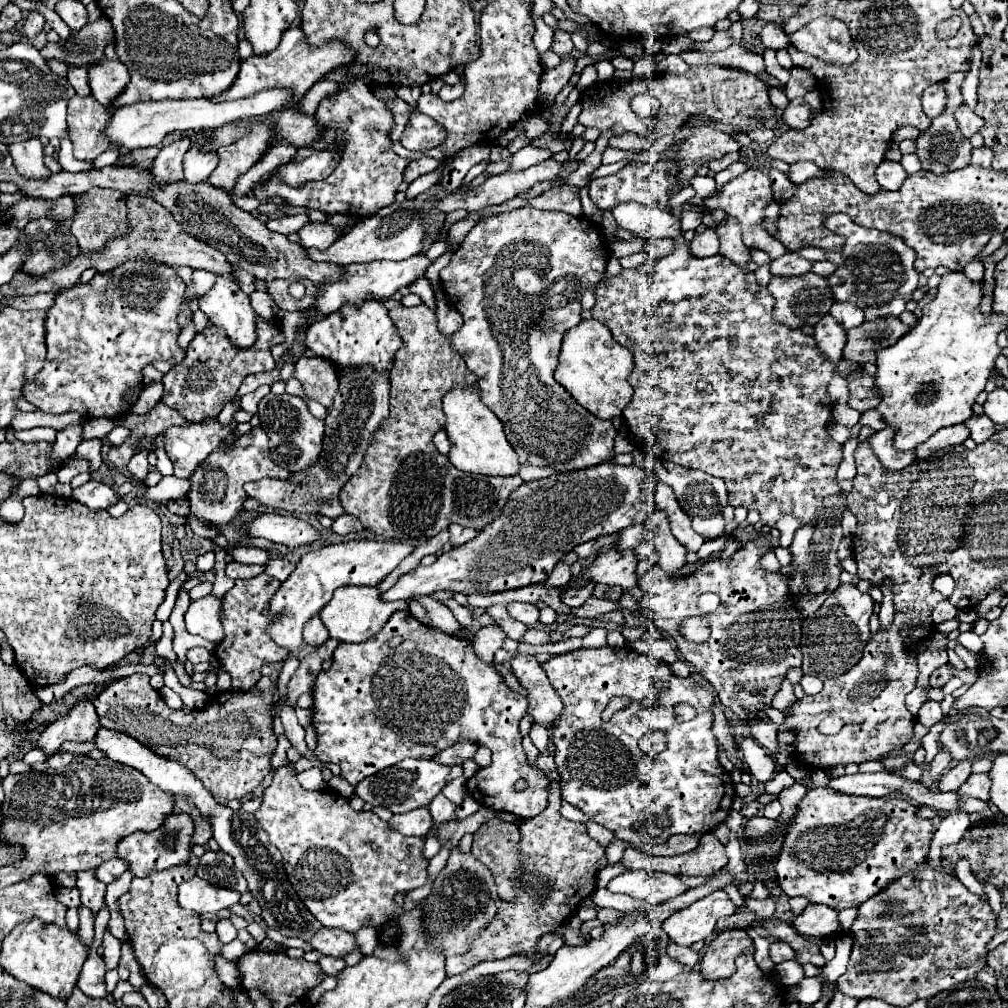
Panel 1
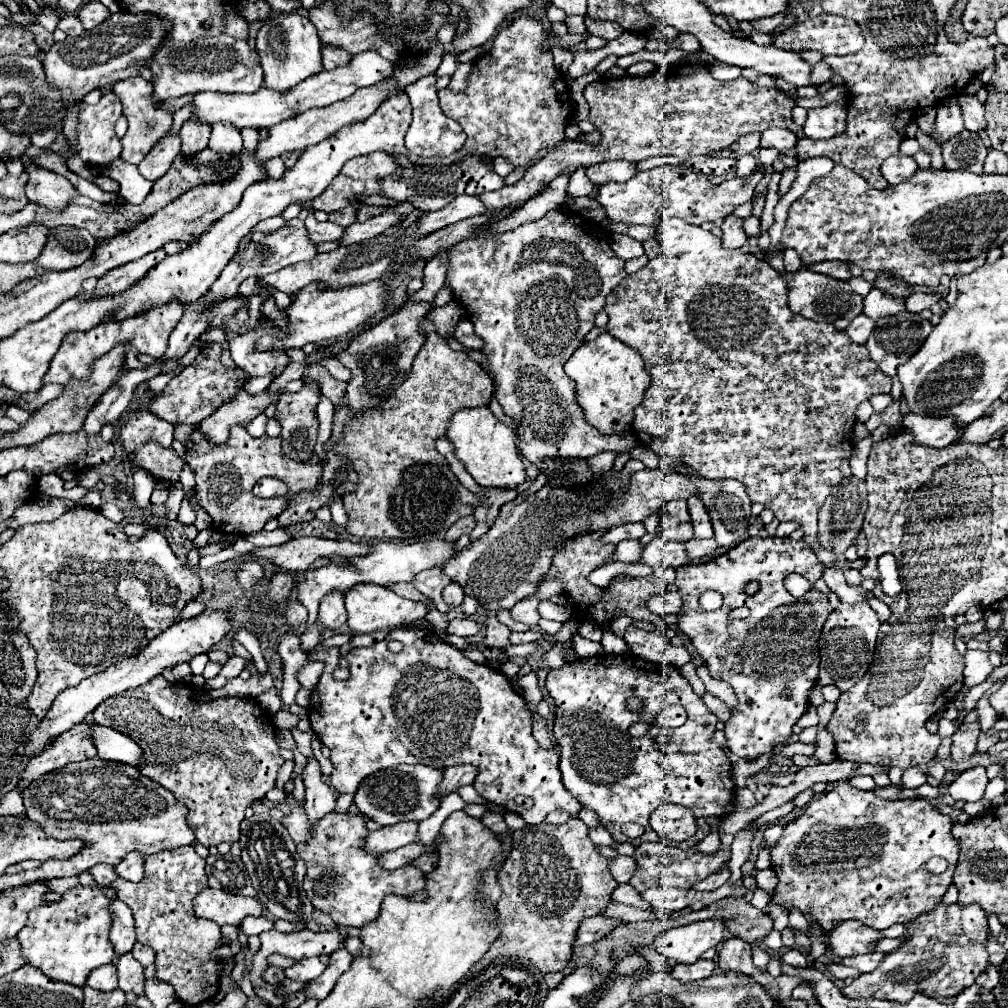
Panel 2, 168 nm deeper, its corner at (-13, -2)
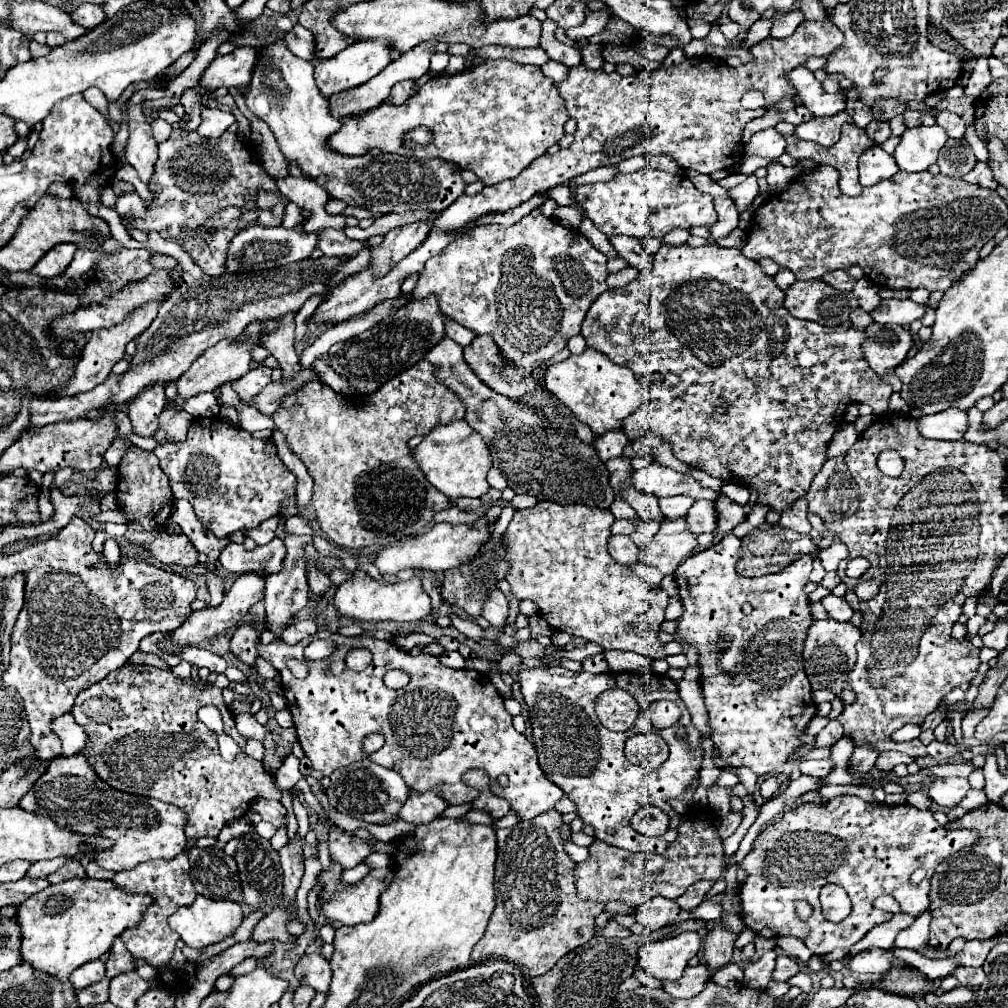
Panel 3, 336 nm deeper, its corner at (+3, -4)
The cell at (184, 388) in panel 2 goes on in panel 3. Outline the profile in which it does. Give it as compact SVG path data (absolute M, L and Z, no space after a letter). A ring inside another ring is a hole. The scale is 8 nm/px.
M156 384L140 392L128 406L128 416L132 422L132 428L138 436L154 436L160 428L158 416L164 410L166 384Z

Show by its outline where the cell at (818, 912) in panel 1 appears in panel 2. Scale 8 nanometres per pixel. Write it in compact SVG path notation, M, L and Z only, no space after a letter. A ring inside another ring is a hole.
M846 920L838 924L828 938L830 938L830 950L840 958L848 958L874 952L878 940L882 940L884 934L872 928L864 928L864 924L856 920Z

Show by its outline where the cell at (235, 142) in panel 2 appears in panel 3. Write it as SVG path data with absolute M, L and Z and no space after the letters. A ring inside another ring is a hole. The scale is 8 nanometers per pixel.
M204 108L204 110L202 110L202 124L198 126L196 132L198 132L202 138L220 138L220 136L226 132L226 128L228 128L230 124L234 124L234 122L236 122L236 118L234 118L234 114L228 112L228 110Z

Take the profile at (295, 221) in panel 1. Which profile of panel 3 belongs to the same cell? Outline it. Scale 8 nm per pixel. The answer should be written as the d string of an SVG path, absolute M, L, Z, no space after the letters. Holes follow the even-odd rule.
M324 228L316 232L316 236L318 236L318 248L326 256L356 256L358 250L366 248L366 242L350 240L342 230L334 228Z

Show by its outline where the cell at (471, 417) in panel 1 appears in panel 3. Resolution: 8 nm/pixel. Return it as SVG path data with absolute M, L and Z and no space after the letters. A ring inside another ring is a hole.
M452 420L450 424L434 426L434 430L430 430L420 446L416 446L412 452L426 478L450 500L456 500L460 496L480 498L490 490L490 484L486 480L486 474L492 468L490 448L466 420Z

